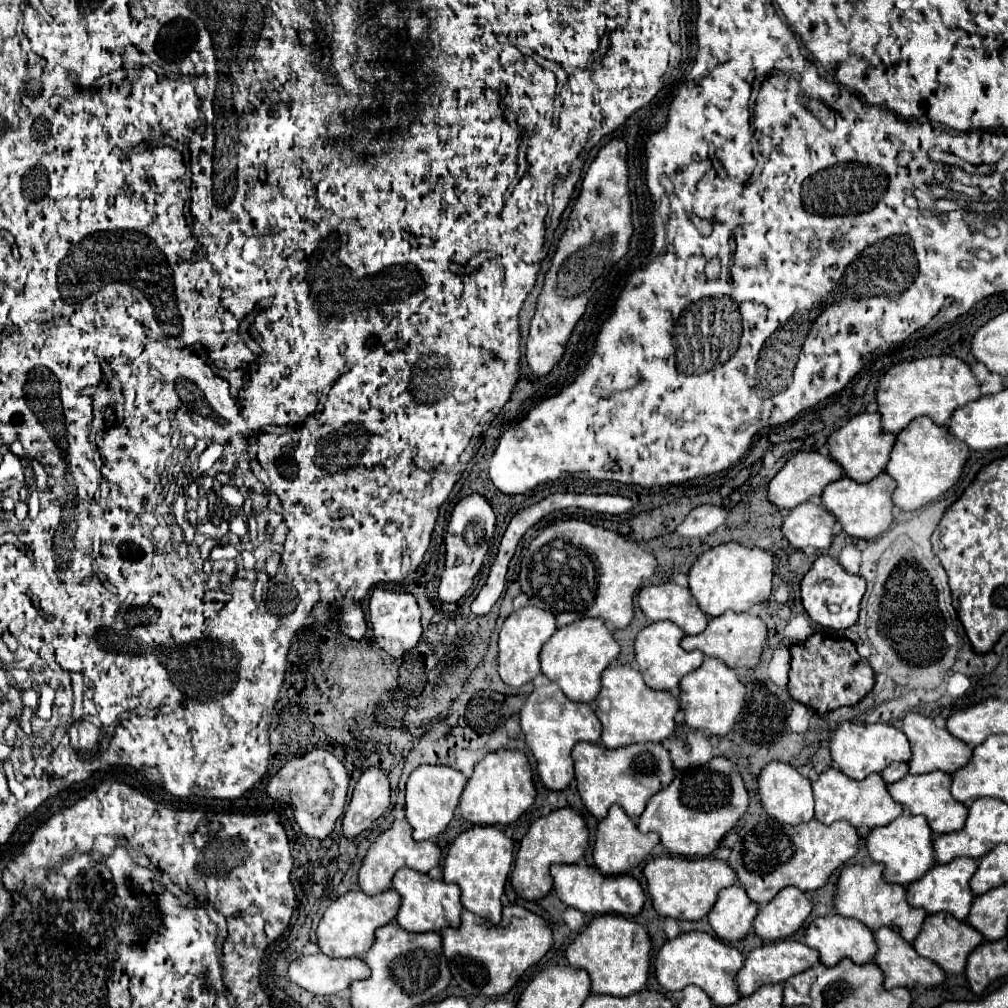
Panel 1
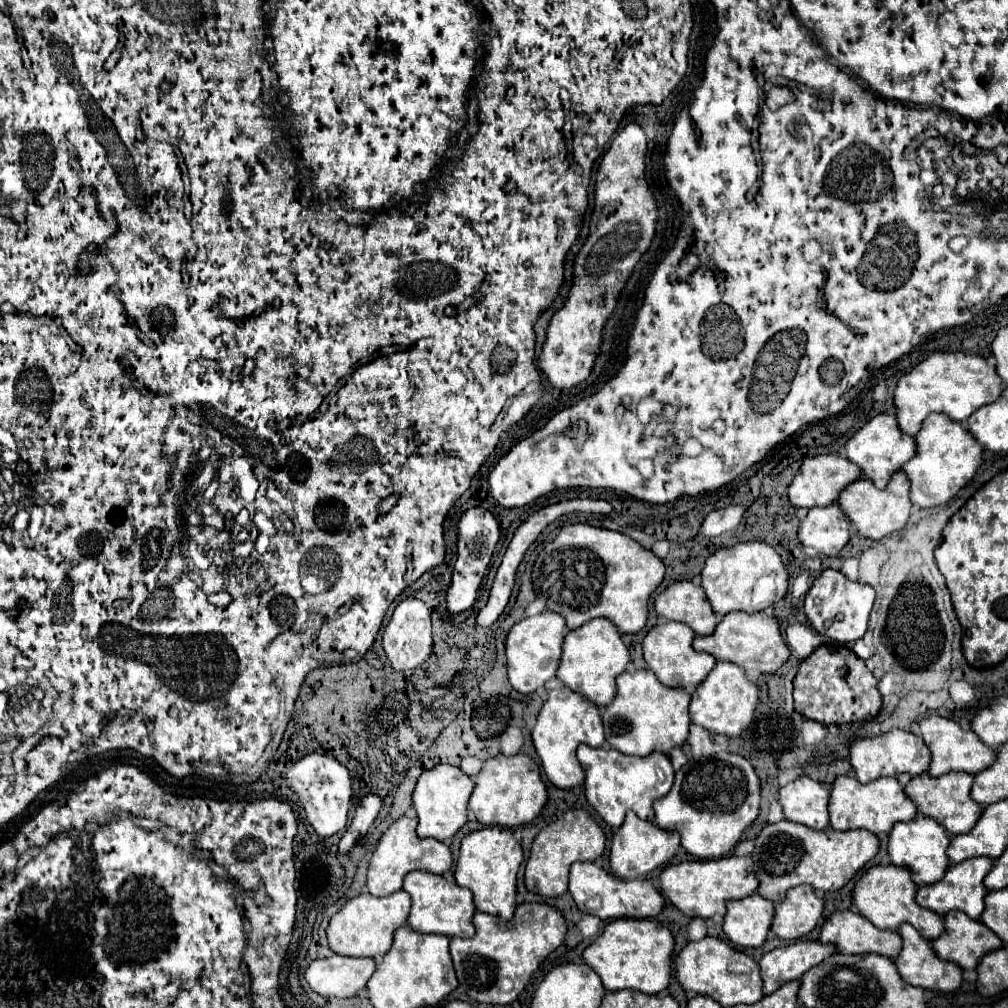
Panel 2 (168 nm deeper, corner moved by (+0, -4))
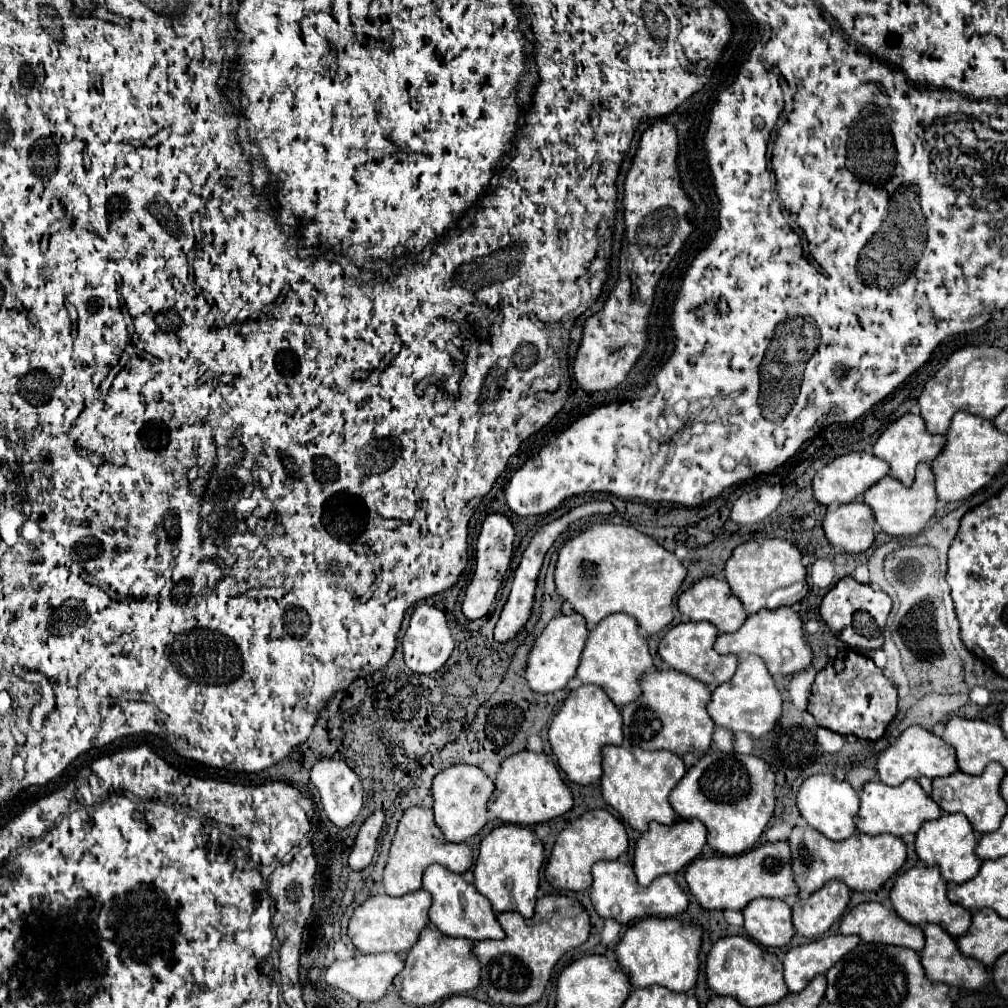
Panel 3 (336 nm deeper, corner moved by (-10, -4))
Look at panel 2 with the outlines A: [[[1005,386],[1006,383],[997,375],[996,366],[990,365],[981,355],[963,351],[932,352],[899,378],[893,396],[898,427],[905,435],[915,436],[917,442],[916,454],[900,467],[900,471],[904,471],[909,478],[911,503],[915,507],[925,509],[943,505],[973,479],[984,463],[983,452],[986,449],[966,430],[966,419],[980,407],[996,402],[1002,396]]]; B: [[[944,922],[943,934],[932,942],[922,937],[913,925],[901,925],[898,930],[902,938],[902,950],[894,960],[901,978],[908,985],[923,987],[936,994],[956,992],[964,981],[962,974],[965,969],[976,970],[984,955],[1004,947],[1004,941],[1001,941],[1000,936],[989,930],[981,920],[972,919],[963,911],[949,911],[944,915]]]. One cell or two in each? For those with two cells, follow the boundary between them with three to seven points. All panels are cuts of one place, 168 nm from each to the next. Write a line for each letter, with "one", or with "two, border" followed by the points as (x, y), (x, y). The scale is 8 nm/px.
A: two, border (964, 424), (954, 421), (946, 414), (932, 412), (921, 424), (915, 436)
B: two, border (931, 942), (932, 949), (942, 959), (955, 962), (963, 970)

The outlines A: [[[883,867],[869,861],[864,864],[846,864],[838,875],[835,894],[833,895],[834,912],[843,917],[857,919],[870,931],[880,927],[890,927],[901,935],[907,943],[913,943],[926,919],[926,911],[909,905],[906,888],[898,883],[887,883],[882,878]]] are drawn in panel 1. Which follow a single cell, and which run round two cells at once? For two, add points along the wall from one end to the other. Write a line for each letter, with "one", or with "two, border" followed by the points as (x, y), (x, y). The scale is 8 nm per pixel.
A: one

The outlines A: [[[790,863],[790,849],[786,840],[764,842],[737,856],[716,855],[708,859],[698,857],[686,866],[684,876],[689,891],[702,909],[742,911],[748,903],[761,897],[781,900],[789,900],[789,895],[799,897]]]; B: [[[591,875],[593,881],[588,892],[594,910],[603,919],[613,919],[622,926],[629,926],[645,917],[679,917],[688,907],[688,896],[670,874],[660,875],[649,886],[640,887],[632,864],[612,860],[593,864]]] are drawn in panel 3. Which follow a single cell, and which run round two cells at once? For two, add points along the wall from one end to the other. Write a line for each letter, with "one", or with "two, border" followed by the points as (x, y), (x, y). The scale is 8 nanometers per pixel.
A: one
B: one

